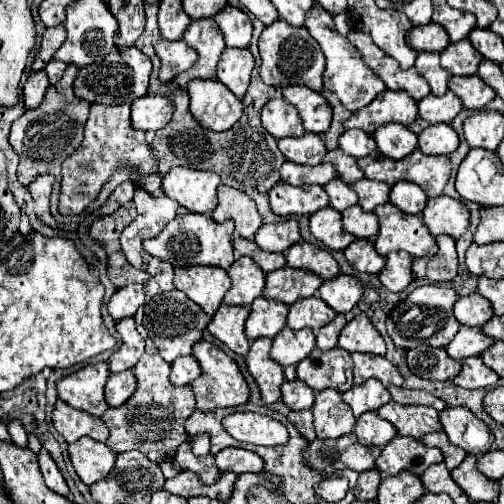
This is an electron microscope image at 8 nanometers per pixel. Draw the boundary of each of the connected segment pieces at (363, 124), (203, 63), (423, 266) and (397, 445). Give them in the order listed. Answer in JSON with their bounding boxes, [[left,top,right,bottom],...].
[[344,90,418,134],[176,18,226,88],[414,236,458,282],[376,436,442,476]]

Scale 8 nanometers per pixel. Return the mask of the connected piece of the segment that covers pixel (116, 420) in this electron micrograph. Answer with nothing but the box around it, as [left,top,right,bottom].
[102,342,196,462]

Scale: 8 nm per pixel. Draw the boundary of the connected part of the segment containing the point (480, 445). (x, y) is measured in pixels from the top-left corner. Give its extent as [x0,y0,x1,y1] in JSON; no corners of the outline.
[440,408,492,456]

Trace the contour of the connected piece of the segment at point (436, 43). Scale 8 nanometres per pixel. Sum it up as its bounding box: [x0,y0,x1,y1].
[408,22,450,52]

